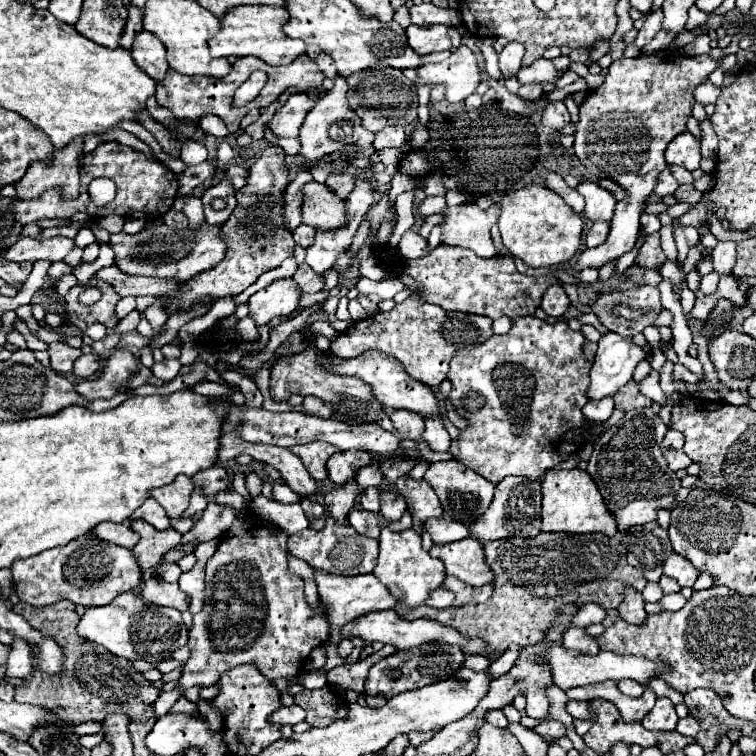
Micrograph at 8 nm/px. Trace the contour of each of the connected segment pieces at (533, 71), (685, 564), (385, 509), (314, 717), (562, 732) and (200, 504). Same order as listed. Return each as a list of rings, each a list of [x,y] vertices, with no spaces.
[[[558,56],[554,60],[548,60],[548,58],[538,58],[536,62],[532,62],[528,68],[522,68],[518,72],[518,80],[520,84],[526,84],[526,82],[556,82],[558,76],[562,72],[568,70],[568,64],[570,64],[570,58],[568,56]]]
[[[676,552],[664,562],[664,576],[674,578],[680,586],[692,586],[694,580],[698,578],[698,570],[682,556],[678,556]]]
[[[382,492],[382,510],[380,510],[380,514],[388,522],[400,520],[404,512],[406,512],[406,502],[404,502],[402,496],[392,494],[392,492]]]
[[[324,686],[320,690],[304,690],[296,696],[296,704],[306,710],[306,722],[312,726],[328,726],[346,716],[346,698]]]
[[[546,720],[546,722],[540,722],[536,728],[534,728],[538,734],[544,734],[544,736],[554,736],[554,738],[560,738],[560,736],[566,736],[566,726],[558,720]]]
[[[192,492],[192,500],[190,500],[190,506],[184,510],[184,518],[188,518],[188,516],[194,516],[194,514],[200,514],[204,508],[206,508],[206,500],[204,498],[200,498],[200,492]]]

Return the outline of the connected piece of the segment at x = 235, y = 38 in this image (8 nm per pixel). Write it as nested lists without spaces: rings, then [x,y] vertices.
[[[240,6],[234,8],[234,12],[228,12],[220,22],[222,30],[208,40],[212,56],[258,56],[266,64],[282,66],[290,64],[298,56],[306,54],[306,44],[302,40],[288,38],[282,28],[290,14],[286,14],[286,8],[282,6]]]

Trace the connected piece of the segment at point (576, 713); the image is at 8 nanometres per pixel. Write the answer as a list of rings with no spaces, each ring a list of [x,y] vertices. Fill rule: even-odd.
[[[568,700],[566,704],[566,710],[572,714],[572,718],[588,718],[588,702],[584,700]]]

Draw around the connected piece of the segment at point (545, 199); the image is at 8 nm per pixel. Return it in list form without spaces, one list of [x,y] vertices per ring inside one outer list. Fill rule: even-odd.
[[[530,184],[504,194],[500,200],[500,208],[502,214],[498,226],[502,242],[512,252],[512,256],[524,260],[528,266],[558,266],[570,260],[580,250],[584,222],[568,204],[564,204],[564,200],[556,192],[540,184]]]

